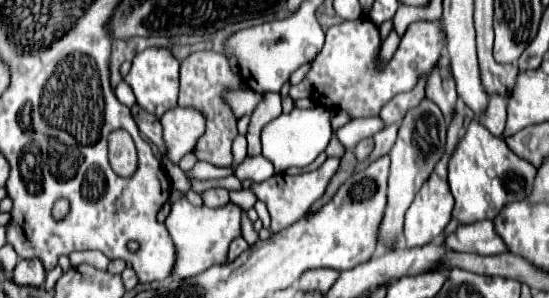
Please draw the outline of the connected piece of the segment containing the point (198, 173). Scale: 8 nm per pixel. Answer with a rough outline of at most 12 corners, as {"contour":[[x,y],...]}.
{"contour":[[198,161],[186,175],[199,180],[224,178],[234,168]]}

